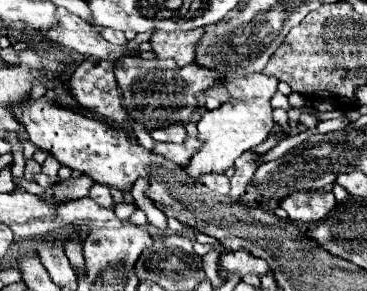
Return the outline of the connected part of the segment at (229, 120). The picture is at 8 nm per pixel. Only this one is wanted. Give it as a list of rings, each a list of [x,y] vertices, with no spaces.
[[[228,72],[226,78],[228,78],[228,82],[224,86],[236,100],[220,106],[218,110],[206,110],[202,114],[202,118],[198,122],[198,138],[204,140],[204,148],[198,154],[194,154],[190,164],[184,168],[196,180],[200,178],[200,174],[224,172],[224,170],[232,168],[234,160],[238,156],[242,156],[244,152],[252,150],[254,146],[262,144],[274,126],[270,98],[276,92],[278,80],[272,76],[264,76],[262,72],[248,74],[248,76],[238,76],[236,72]]]

